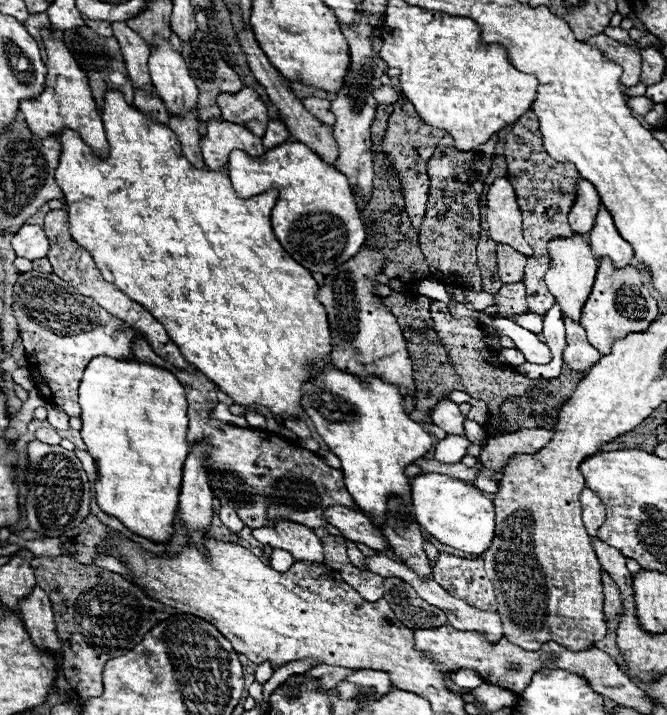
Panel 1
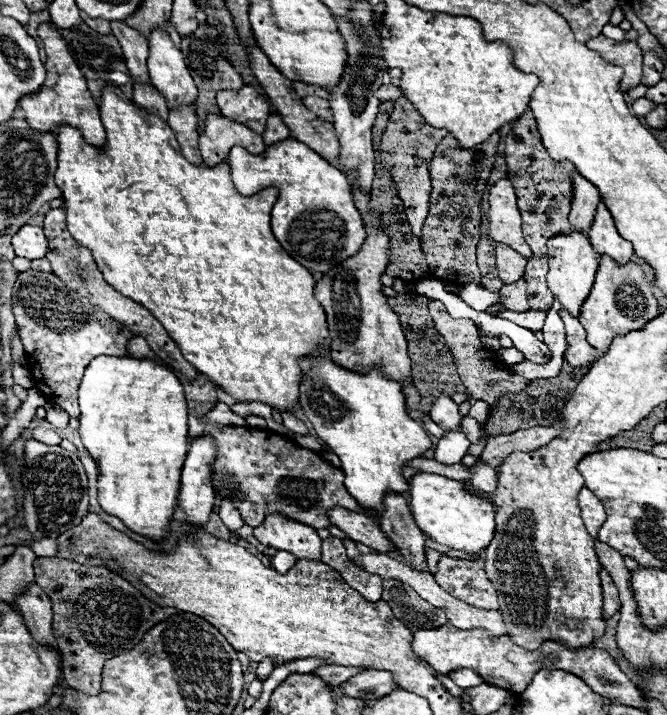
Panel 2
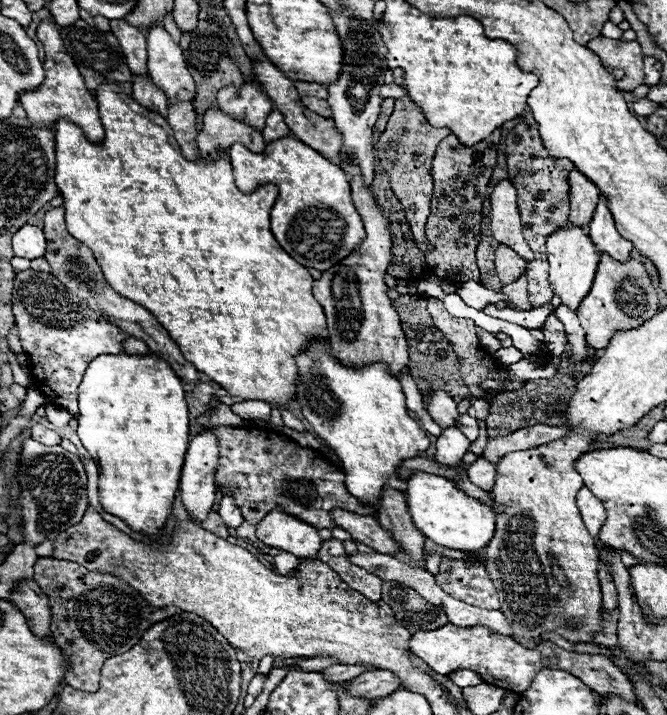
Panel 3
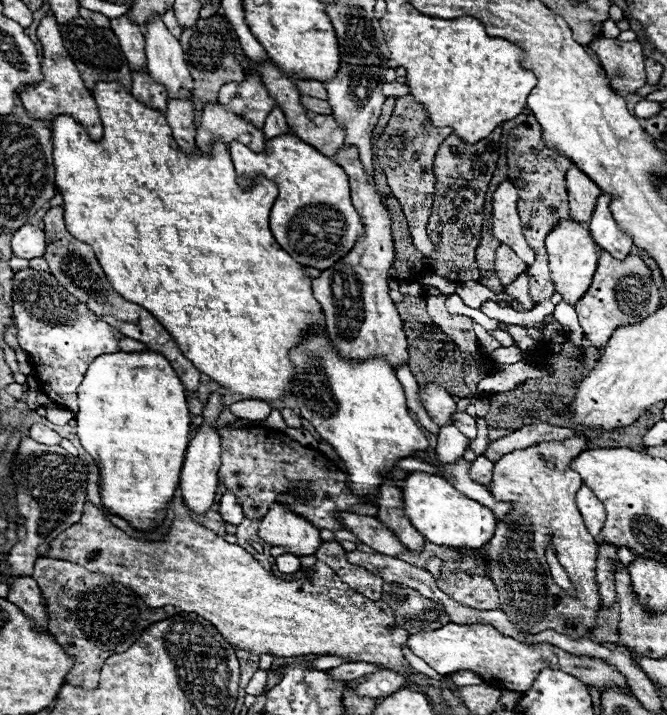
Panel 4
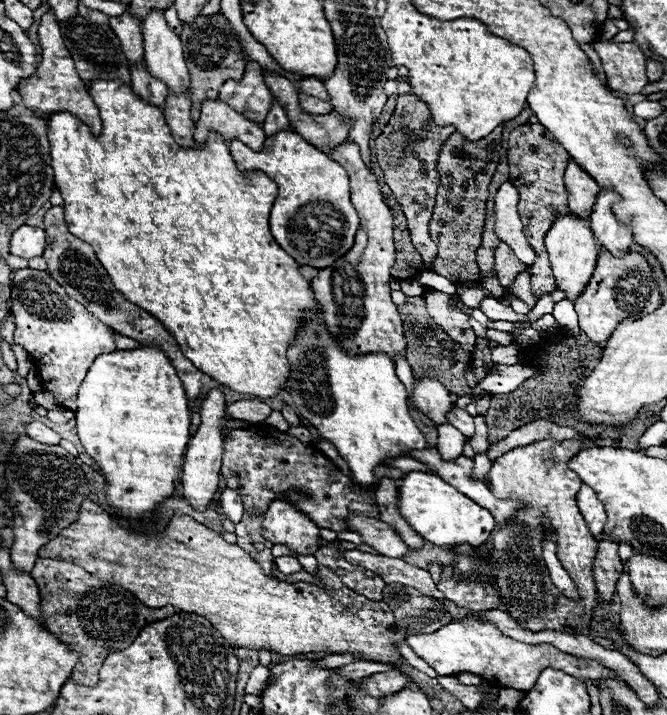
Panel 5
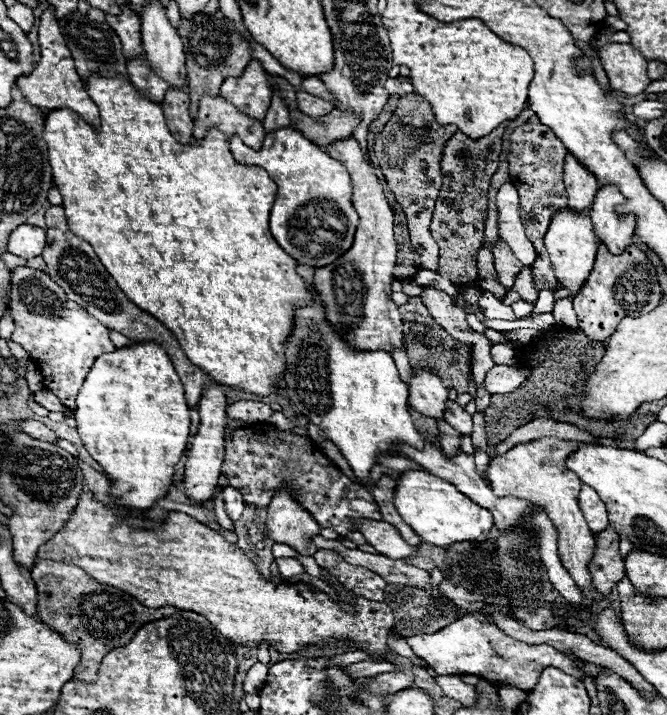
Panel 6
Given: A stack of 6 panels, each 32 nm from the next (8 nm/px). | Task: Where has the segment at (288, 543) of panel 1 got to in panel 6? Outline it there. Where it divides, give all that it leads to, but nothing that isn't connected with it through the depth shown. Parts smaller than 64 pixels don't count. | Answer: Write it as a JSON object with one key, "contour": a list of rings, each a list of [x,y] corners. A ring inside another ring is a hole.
{"contour":[[[286,488],[278,490],[278,496],[268,506],[268,516],[264,524],[264,536],[278,544],[288,544],[298,554],[314,556],[316,548],[312,546],[314,536],[320,534],[320,526],[292,496]]]}

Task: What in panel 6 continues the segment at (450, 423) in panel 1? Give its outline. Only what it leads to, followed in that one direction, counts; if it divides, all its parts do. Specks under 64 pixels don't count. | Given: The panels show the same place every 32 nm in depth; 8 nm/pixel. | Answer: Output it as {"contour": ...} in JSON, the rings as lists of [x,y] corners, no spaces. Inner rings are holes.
{"contour":[[[412,370],[412,380],[410,380],[410,406],[422,412],[424,416],[430,416],[434,420],[444,418],[446,402],[448,402],[448,390],[444,384],[438,380],[438,376],[420,370]]]}

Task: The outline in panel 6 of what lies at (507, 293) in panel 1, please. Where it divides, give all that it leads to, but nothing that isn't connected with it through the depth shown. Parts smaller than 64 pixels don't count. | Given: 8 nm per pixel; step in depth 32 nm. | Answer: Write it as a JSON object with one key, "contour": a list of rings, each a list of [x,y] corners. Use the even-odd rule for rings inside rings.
{"contour":[[[524,266],[524,268],[520,270],[520,274],[516,276],[516,282],[514,282],[512,290],[516,290],[516,292],[522,296],[522,300],[526,300],[526,302],[530,302],[530,304],[534,304],[534,302],[538,300],[538,292],[534,290],[532,272],[530,272],[528,266]]]}

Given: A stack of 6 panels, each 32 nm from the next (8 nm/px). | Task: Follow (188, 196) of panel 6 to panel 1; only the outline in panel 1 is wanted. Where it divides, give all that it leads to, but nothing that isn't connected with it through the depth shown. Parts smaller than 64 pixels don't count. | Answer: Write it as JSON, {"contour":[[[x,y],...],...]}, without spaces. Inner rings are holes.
{"contour":[[[106,92],[102,120],[104,120],[104,128],[106,128],[106,136],[108,136],[108,144],[110,144],[110,156],[108,158],[94,156],[92,150],[80,140],[80,136],[76,132],[64,130],[60,134],[62,156],[60,156],[60,166],[56,170],[56,182],[62,188],[64,198],[66,198],[70,232],[72,232],[74,240],[92,254],[104,280],[116,284],[116,288],[120,288],[126,296],[136,300],[140,306],[148,308],[148,312],[152,312],[152,316],[156,320],[160,320],[160,324],[164,324],[170,340],[180,348],[180,352],[184,354],[184,358],[192,366],[200,368],[200,372],[204,372],[224,394],[228,394],[236,404],[246,408],[244,418],[248,420],[248,424],[252,428],[256,428],[256,430],[266,428],[266,416],[260,414],[256,410],[256,406],[264,406],[270,410],[272,416],[280,416],[280,418],[284,418],[284,416],[298,418],[300,414],[304,414],[304,408],[300,406],[302,384],[310,380],[310,376],[316,368],[324,368],[324,364],[330,364],[332,340],[330,340],[330,326],[328,326],[326,310],[316,298],[316,286],[318,286],[316,280],[312,278],[312,274],[304,266],[296,264],[296,260],[292,260],[288,256],[288,252],[284,252],[284,248],[280,246],[280,242],[276,240],[276,236],[272,232],[270,212],[278,200],[278,192],[268,190],[268,192],[252,196],[248,200],[238,198],[232,190],[232,184],[230,184],[226,170],[220,170],[220,172],[196,170],[182,156],[182,148],[180,148],[176,134],[168,126],[152,120],[150,116],[144,116],[134,106],[128,106],[120,92]]]}

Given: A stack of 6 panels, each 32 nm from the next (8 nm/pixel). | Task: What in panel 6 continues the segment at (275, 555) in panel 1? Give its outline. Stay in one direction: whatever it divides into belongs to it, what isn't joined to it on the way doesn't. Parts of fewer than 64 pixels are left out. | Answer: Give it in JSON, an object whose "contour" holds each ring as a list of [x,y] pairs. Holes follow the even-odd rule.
{"contour":[[[276,558],[276,564],[278,564],[278,570],[282,572],[282,576],[284,576],[286,580],[304,572],[302,564],[300,564],[296,558]]]}

